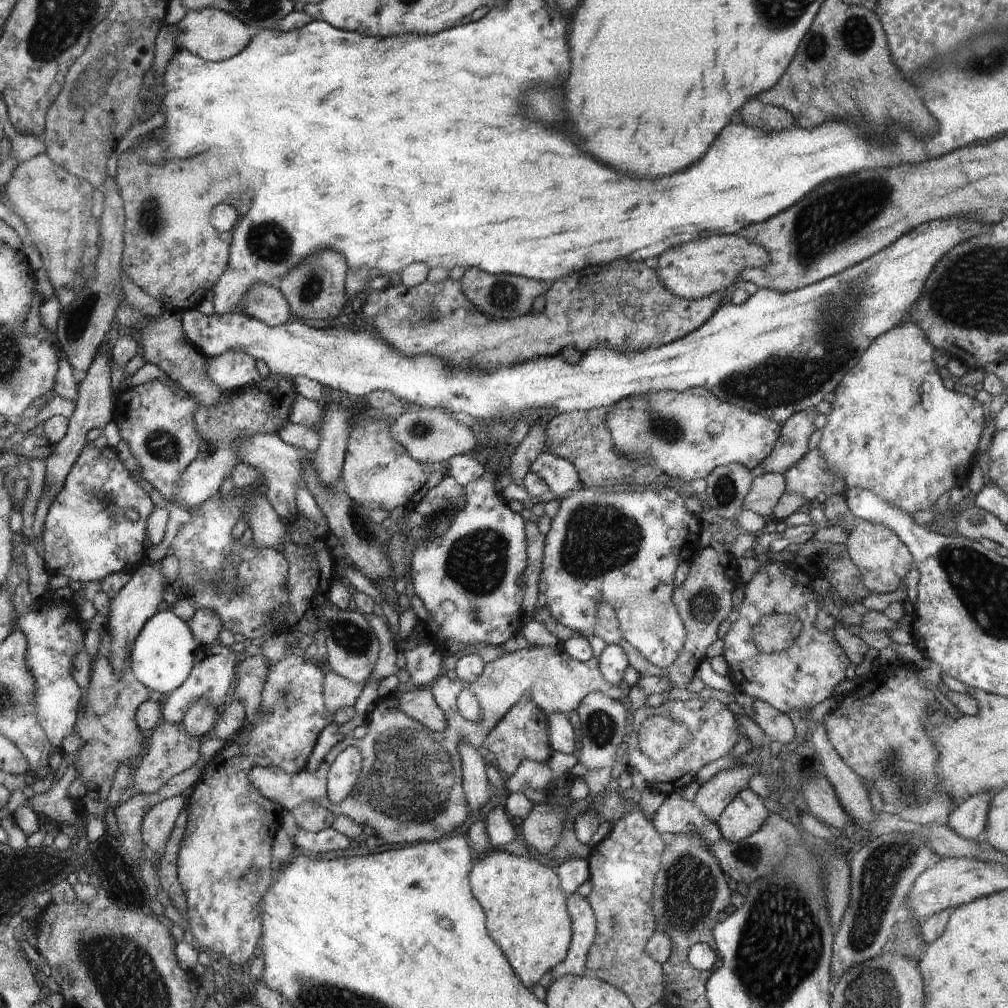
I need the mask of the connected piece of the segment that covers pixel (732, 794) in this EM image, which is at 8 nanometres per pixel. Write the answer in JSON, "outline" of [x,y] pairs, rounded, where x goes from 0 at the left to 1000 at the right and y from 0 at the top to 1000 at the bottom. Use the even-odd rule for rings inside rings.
{"outline":[[[745,743],[734,750],[733,759],[712,766],[695,779],[688,796],[704,815],[710,815],[716,805],[734,788],[742,783],[742,776],[748,768],[756,768],[754,746]]]}

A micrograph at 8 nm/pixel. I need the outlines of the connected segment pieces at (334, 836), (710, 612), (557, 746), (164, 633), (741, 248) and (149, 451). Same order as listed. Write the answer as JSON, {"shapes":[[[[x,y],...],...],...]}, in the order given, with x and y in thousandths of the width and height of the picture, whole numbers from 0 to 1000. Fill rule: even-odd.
{"shapes":[[[[329,820],[310,826],[302,821],[295,821],[292,828],[292,837],[301,846],[333,845],[333,843],[345,843],[347,831],[333,824]]],[[[704,542],[696,546],[687,558],[681,575],[671,582],[667,589],[667,599],[673,605],[675,615],[681,624],[682,634],[679,645],[675,646],[671,657],[668,657],[667,661],[662,664],[656,664],[645,659],[631,643],[621,637],[607,600],[597,593],[597,589],[593,593],[590,630],[597,633],[603,640],[615,641],[621,648],[625,661],[635,669],[635,674],[639,672],[662,673],[667,678],[663,685],[659,685],[662,688],[674,683],[683,685],[692,661],[702,654],[700,651],[701,643],[712,635],[712,622],[720,613],[726,612],[729,608],[734,582],[732,555],[728,551],[724,548],[712,548],[709,543]]],[[[557,706],[541,708],[544,720],[544,738],[548,745],[570,748],[573,745],[571,723],[565,718],[564,710]]],[[[171,606],[156,607],[144,617],[133,637],[128,652],[129,664],[137,677],[166,691],[185,677],[192,661],[194,645],[196,641],[186,616],[175,611]]],[[[706,233],[690,236],[687,240],[667,244],[653,256],[651,272],[657,282],[680,297],[702,296],[712,288],[721,288],[730,276],[742,266],[756,266],[762,262],[762,248],[742,240],[733,233]]],[[[152,377],[143,381],[115,388],[115,402],[112,418],[116,421],[120,435],[127,438],[131,452],[136,455],[140,474],[148,478],[165,498],[175,498],[177,478],[188,459],[193,456],[198,444],[198,430],[192,423],[192,411],[197,401],[179,385],[179,381],[169,381]]]]}

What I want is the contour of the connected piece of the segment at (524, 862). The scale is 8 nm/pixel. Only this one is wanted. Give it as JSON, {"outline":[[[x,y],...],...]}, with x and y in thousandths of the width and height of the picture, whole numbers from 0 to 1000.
{"outline":[[[485,844],[471,852],[464,869],[468,887],[482,909],[484,929],[496,938],[504,956],[524,980],[543,973],[548,960],[562,950],[567,935],[563,888],[556,881],[550,860],[526,849]]]}

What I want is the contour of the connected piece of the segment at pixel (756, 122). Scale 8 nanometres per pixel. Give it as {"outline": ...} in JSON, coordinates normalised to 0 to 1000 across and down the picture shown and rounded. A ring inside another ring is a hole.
{"outline":[[[744,99],[736,107],[736,115],[738,115],[738,121],[742,121],[744,125],[750,125],[750,127],[756,127],[756,129],[776,129],[776,127],[788,123],[784,113],[776,111],[774,107],[756,103],[754,99]]]}

